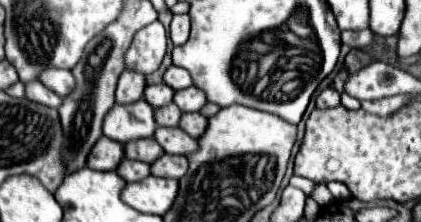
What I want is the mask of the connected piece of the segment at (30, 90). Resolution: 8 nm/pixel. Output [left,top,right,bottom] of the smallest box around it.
[25,80,61,108]

